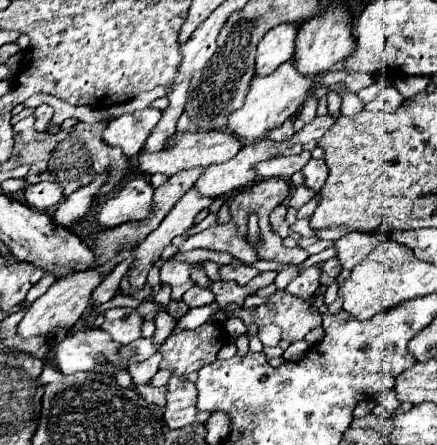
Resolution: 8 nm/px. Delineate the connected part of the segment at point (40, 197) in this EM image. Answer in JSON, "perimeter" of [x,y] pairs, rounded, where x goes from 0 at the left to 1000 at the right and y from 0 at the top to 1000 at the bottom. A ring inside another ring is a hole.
{"perimeter":[[[87,409],[55,427],[55,445],[69,463],[87,472],[105,472],[128,463],[146,445],[146,427],[124,409]]]}

